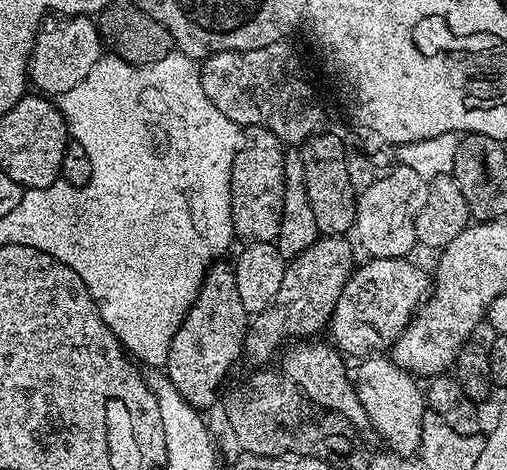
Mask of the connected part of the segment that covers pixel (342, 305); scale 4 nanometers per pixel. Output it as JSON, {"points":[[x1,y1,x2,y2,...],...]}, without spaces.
{"points":[[372,257,364,262,345,283,345,291,341,291,341,299,337,299,333,307,329,326,329,333,335,336,335,348,354,359,390,350,415,316,433,284,428,270,426,273,418,269,407,257]]}

